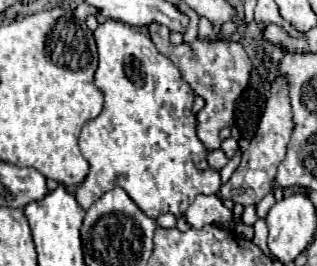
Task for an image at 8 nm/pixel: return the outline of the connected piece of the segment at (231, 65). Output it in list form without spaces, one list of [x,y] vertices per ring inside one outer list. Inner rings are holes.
[[[152,22],[148,26],[150,38],[156,44],[156,48],[168,56],[172,62],[176,62],[176,66],[182,72],[182,78],[192,86],[194,94],[202,96],[206,100],[206,106],[198,112],[198,138],[204,142],[204,146],[208,150],[220,148],[220,136],[218,132],[222,128],[232,128],[234,124],[234,104],[236,98],[240,96],[240,92],[246,88],[248,78],[250,78],[250,70],[253,69],[252,62],[248,58],[248,54],[244,52],[244,48],[234,42],[234,40],[212,40],[212,38],[196,38],[192,44],[178,44],[174,46],[170,42],[170,30],[166,26],[160,26],[156,22]]]

